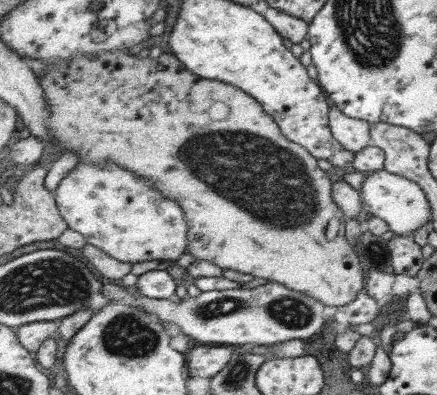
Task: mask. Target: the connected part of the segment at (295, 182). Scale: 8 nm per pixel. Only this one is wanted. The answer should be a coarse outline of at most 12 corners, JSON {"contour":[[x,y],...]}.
{"contour":[[173,52],[46,63],[55,152],[147,176],[189,254],[336,308],[335,183]]}

